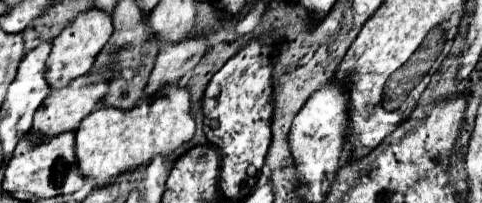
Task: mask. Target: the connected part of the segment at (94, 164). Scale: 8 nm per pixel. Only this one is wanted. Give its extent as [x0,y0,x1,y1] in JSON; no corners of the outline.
[76,83,194,187]

